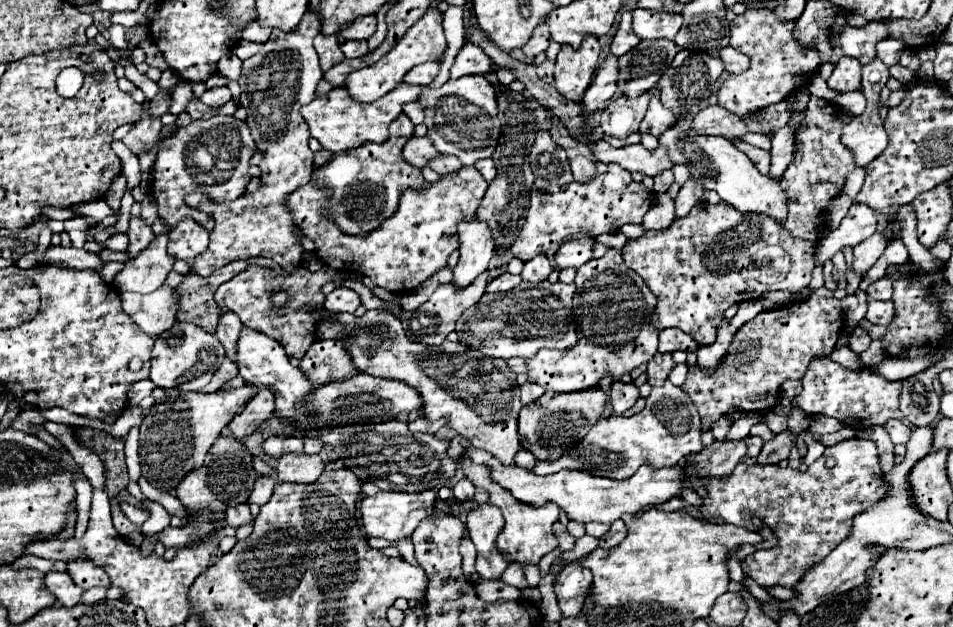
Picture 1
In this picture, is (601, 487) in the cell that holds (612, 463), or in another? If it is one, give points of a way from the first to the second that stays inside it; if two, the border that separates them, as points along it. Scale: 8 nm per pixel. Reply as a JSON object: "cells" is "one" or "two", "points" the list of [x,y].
{"cells":"two","points":[[574,470],[622,481],[626,478],[631,478],[638,471],[638,468],[645,463],[652,465],[653,469],[667,467]]}

